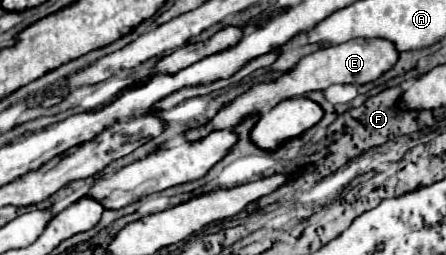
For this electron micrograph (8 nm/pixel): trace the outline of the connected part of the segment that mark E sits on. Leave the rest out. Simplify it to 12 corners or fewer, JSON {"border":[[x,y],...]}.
{"border":[[354,38],[302,58],[290,74],[224,106],[210,130],[236,126],[266,104],[332,84],[380,78],[400,52]]}

